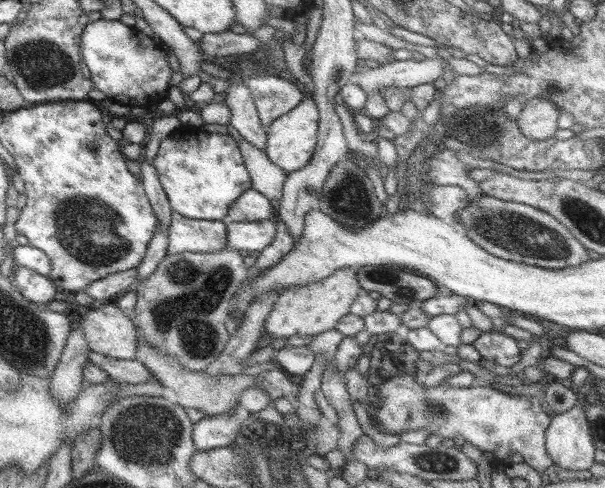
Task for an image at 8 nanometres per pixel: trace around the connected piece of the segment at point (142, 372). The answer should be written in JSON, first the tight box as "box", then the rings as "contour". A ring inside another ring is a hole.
{"box":[87,351,155,384],"contour":[[[89,351],[87,358],[91,364],[105,370],[109,374],[109,379],[117,383],[141,384],[155,378],[143,364],[134,358],[131,360],[112,359],[93,351]]]}

